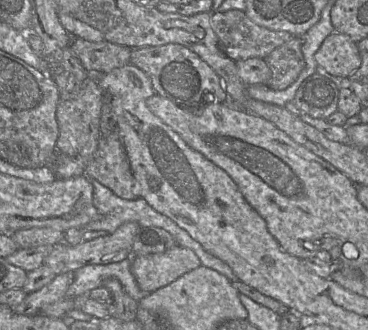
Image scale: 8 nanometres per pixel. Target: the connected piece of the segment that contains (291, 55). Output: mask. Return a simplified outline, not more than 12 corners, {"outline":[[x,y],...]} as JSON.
{"outline":[[301,37],[264,59],[270,89],[284,90],[305,67]]}

